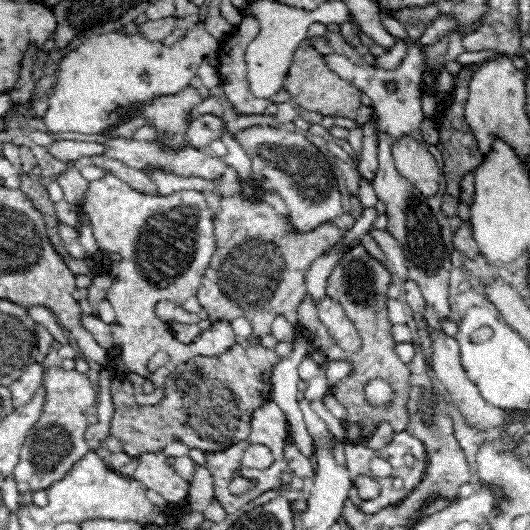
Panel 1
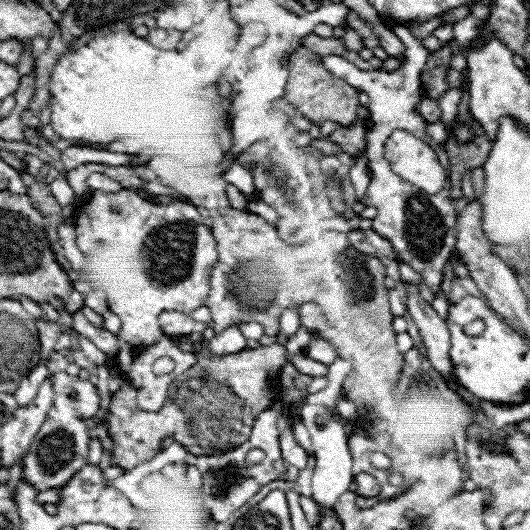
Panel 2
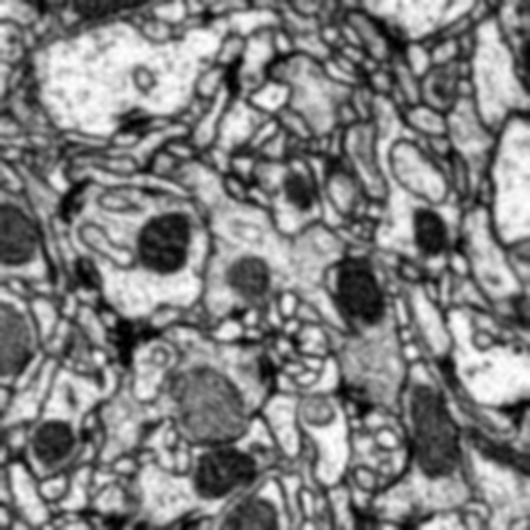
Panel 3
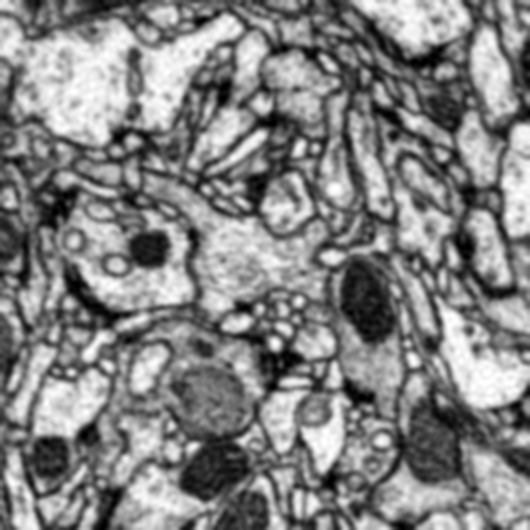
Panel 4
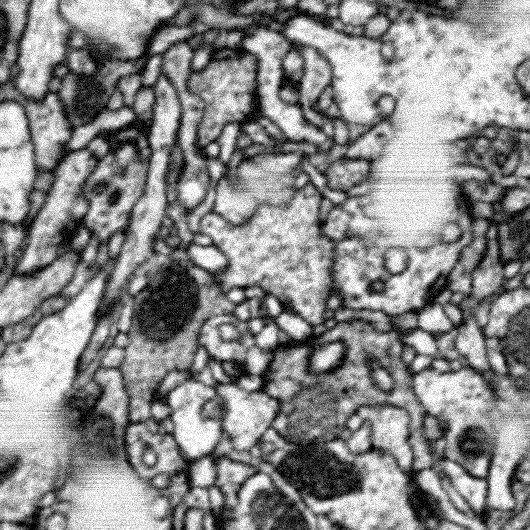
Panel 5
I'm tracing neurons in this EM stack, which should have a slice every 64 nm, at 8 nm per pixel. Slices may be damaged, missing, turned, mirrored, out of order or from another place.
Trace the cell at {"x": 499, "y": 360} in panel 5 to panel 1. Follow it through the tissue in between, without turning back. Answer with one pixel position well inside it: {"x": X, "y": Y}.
{"x": 23, "y": 391}

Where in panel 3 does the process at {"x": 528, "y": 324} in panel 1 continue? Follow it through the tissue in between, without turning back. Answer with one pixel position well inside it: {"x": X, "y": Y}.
{"x": 487, "y": 257}

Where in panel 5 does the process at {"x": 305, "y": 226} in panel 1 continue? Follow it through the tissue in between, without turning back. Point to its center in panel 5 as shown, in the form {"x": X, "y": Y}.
{"x": 238, "y": 207}

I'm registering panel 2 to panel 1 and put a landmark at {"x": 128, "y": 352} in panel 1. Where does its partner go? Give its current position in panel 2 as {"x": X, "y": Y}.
{"x": 131, "y": 359}

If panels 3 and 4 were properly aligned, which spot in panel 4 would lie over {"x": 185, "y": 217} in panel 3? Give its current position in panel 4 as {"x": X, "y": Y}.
{"x": 168, "y": 229}

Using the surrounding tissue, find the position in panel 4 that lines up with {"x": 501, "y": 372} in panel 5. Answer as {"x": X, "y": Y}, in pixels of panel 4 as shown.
{"x": 15, "y": 379}

